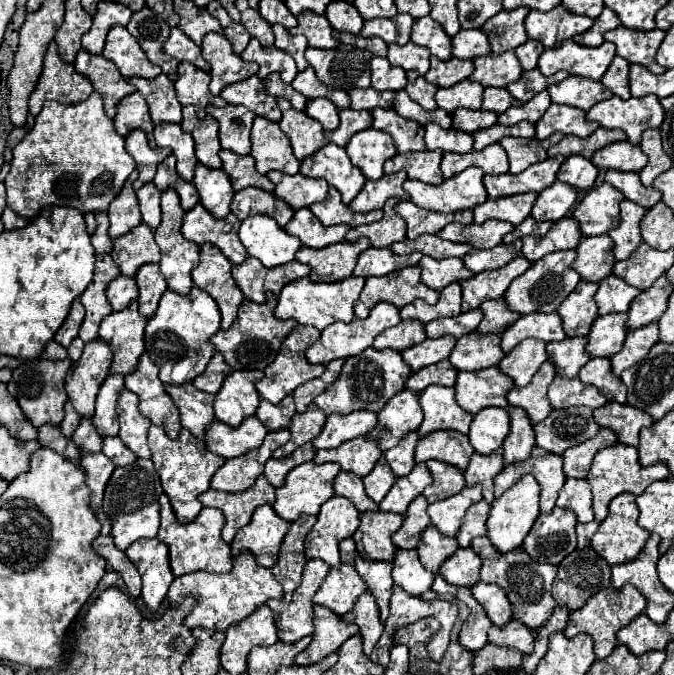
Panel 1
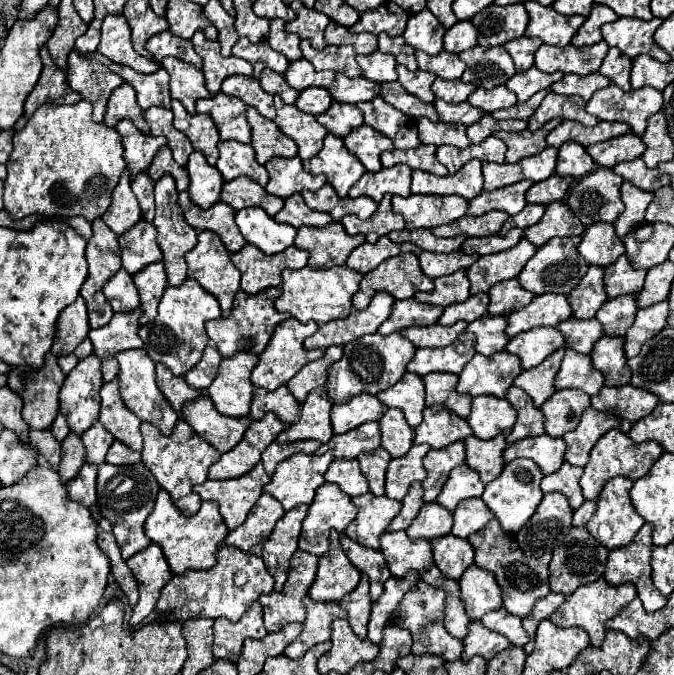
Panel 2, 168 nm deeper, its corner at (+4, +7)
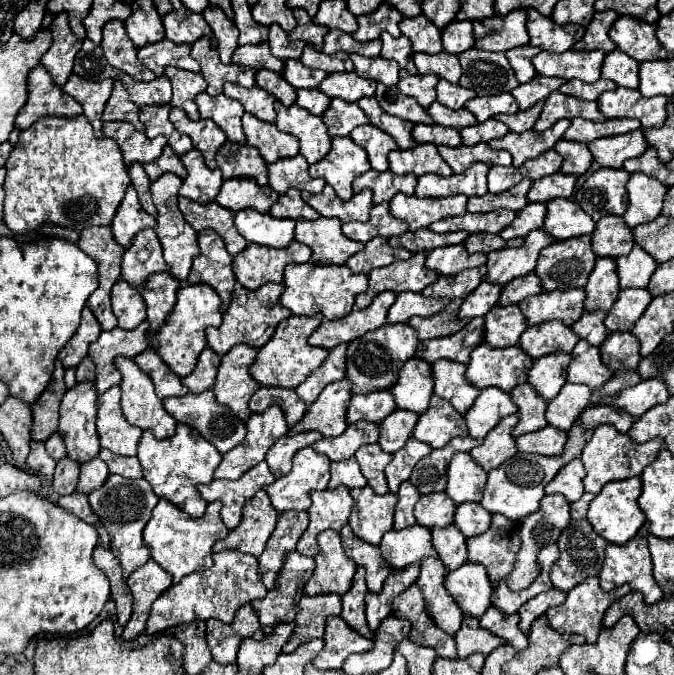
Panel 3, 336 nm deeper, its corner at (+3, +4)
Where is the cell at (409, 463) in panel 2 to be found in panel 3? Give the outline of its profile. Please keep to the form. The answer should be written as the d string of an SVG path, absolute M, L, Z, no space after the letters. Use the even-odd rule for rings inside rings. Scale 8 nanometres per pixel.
M411 436L411 438L407 440L407 444L393 454L393 460L391 460L391 462L387 464L387 468L385 468L385 476L387 476L387 482L389 482L389 490L391 490L393 494L397 494L401 482L409 480L409 476L411 476L411 472L413 472L413 466L415 466L423 456L427 456L431 450L433 450L433 448L431 448L429 444L423 444L423 442L419 442L419 440L415 440L415 438Z

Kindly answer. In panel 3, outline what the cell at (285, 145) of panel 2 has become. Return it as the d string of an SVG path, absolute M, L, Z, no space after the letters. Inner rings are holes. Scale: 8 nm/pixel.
M245 114L243 130L247 136L247 144L255 146L267 164L273 164L279 158L291 158L299 154L297 138L277 130L275 124L267 124L251 114Z

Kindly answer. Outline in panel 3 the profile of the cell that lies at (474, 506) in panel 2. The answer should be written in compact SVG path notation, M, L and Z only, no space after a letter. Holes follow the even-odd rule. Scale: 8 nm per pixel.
M463 502L457 506L453 522L467 538L477 536L491 526L491 512L487 512L479 502Z

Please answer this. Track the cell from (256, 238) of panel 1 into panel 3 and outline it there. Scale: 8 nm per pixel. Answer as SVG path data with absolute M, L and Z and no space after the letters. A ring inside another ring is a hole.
M247 208L235 214L235 226L247 242L255 242L271 248L285 248L293 240L295 220L271 218L269 214L261 214L257 210Z

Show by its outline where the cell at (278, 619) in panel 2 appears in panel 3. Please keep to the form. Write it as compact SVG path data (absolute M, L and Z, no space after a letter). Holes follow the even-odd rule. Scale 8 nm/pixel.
M297 550L285 556L283 568L275 582L275 590L269 590L265 600L253 600L251 606L259 616L265 634L279 622L293 622L295 620L295 602L301 598L301 584L305 584L313 574L315 562L309 556L299 554Z

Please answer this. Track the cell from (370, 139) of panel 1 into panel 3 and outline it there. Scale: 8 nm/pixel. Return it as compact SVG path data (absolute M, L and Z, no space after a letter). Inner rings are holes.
M369 124L369 126L357 126L351 132L351 138L353 138L355 144L359 144L359 146L363 146L367 150L369 162L371 162L371 168L373 170L385 172L389 168L387 154L397 148L395 140L389 134L385 134L377 126L371 126Z

